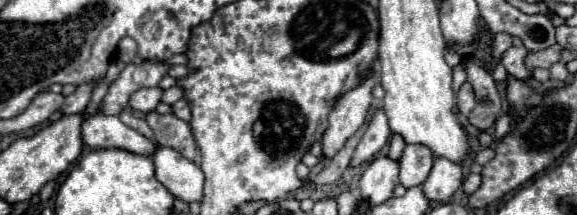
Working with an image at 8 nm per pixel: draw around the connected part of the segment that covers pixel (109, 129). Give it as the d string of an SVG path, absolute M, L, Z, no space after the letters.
M112 60L106 80L96 86L92 94L92 102L86 108L88 120L82 124L82 140L90 148L120 148L120 150L128 150L142 156L152 156L158 150L158 146L152 140L144 138L134 128L122 124L118 116L104 116L98 110L102 96L108 90L108 84L118 76L122 68L124 64L120 60Z

